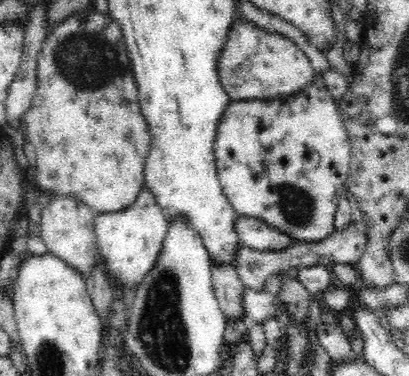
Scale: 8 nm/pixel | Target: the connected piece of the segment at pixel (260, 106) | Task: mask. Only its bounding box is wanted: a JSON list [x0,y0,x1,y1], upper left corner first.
[214,73,351,243]

